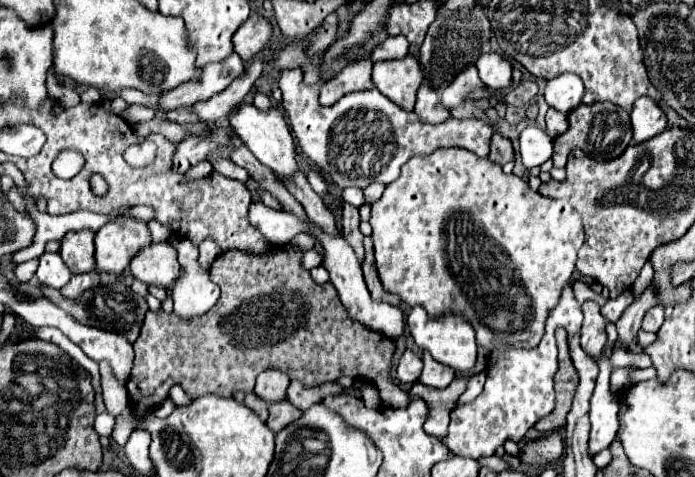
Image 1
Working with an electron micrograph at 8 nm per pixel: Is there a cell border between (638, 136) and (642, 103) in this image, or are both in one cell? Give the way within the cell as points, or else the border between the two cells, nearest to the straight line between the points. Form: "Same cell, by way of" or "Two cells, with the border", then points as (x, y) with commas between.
Same cell, by way of (642, 120)

